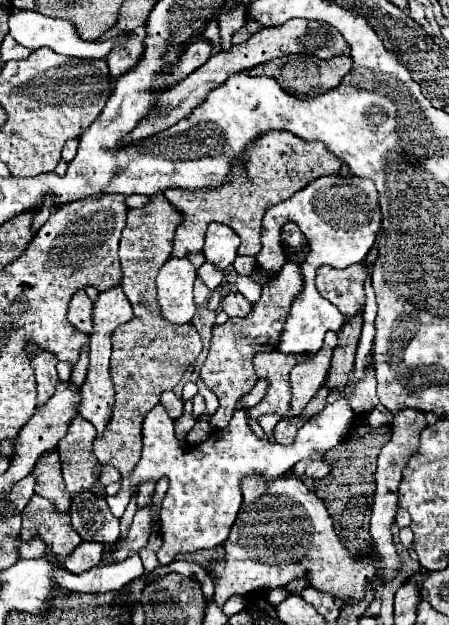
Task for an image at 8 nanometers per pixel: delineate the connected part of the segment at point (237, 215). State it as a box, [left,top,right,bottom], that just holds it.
[166,131,342,257]

